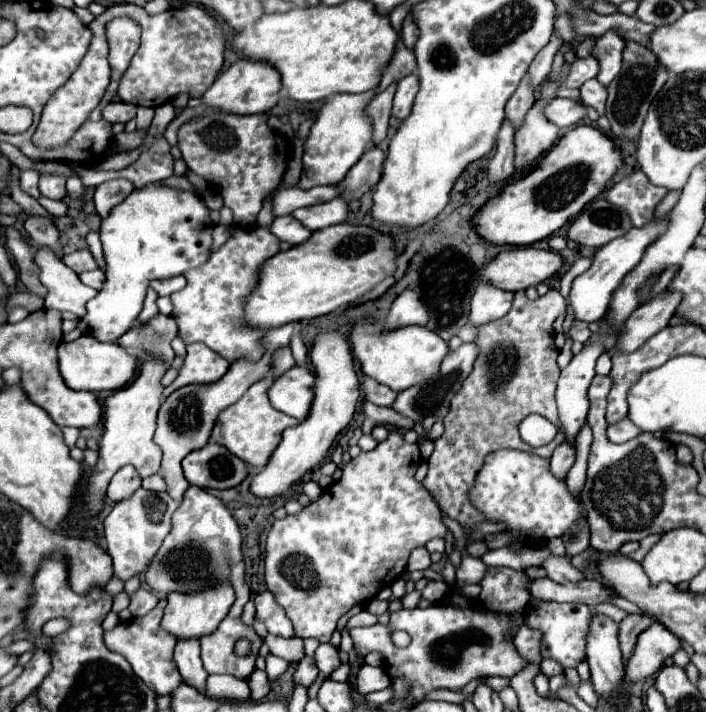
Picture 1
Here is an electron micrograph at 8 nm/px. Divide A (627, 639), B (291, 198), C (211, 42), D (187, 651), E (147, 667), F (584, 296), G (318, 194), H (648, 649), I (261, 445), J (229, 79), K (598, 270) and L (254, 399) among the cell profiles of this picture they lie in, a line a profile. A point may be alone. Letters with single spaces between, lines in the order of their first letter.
A
B G
C
D
E
F K
H
I L
J

